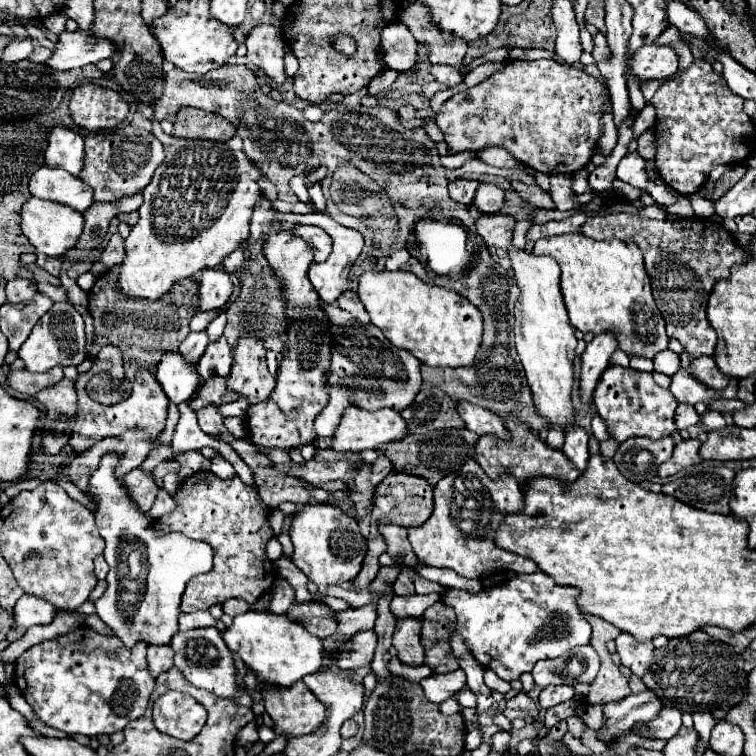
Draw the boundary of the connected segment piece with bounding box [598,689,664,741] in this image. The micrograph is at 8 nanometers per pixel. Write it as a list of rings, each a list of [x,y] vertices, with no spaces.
[[[646,689],[644,693],[638,693],[634,697],[628,695],[626,699],[616,701],[616,703],[606,703],[604,715],[608,721],[608,729],[602,731],[598,737],[606,741],[606,739],[630,729],[636,723],[652,721],[660,715],[662,707],[664,705],[662,705],[660,697],[656,697],[656,693],[652,689]]]

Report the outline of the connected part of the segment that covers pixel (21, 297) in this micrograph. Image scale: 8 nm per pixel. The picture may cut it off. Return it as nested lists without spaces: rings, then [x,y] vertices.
[[[14,277],[6,283],[6,301],[8,303],[22,303],[32,299],[38,293],[36,283],[28,281],[24,277]]]

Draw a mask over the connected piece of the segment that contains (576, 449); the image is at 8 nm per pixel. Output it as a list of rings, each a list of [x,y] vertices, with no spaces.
[[[576,425],[576,427],[572,427],[572,431],[568,431],[562,453],[574,463],[574,467],[580,473],[586,471],[590,453],[588,453],[588,435],[586,435],[586,431],[582,427]]]

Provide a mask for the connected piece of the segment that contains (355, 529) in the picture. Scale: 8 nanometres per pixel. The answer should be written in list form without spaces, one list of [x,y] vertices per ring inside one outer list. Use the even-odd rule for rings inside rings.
[[[322,503],[306,505],[292,519],[290,539],[294,545],[294,565],[302,569],[306,577],[318,587],[350,583],[360,573],[366,555],[366,539],[360,533],[358,521],[346,515],[340,507]]]

